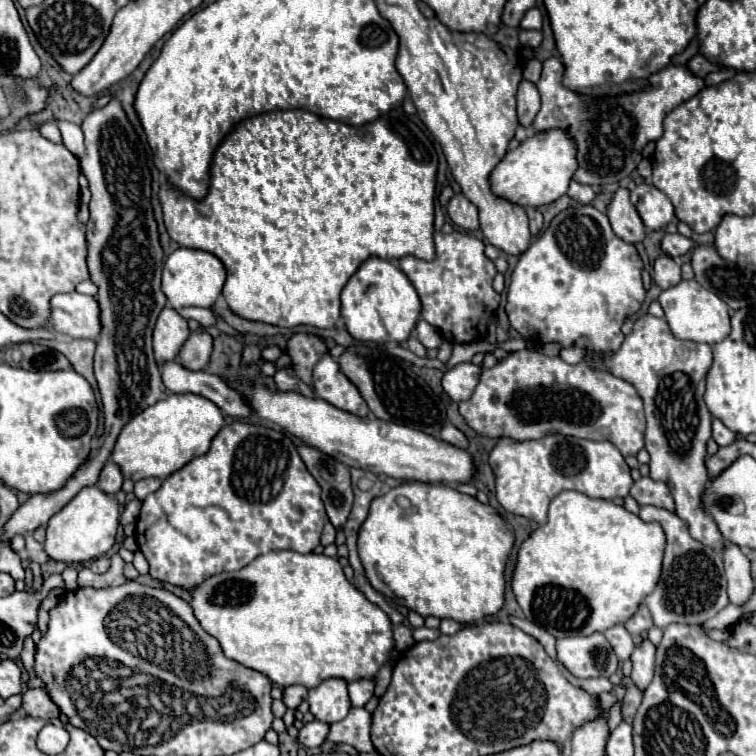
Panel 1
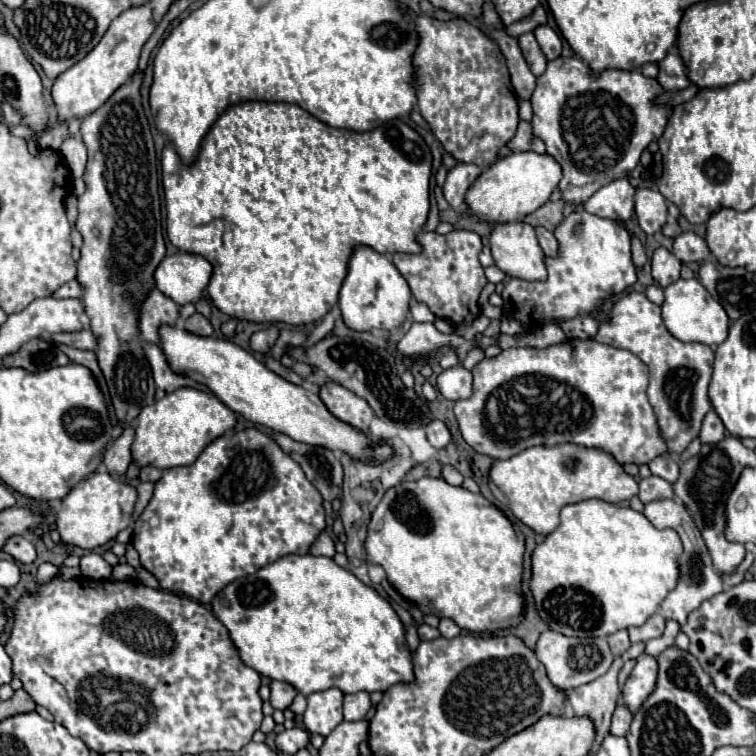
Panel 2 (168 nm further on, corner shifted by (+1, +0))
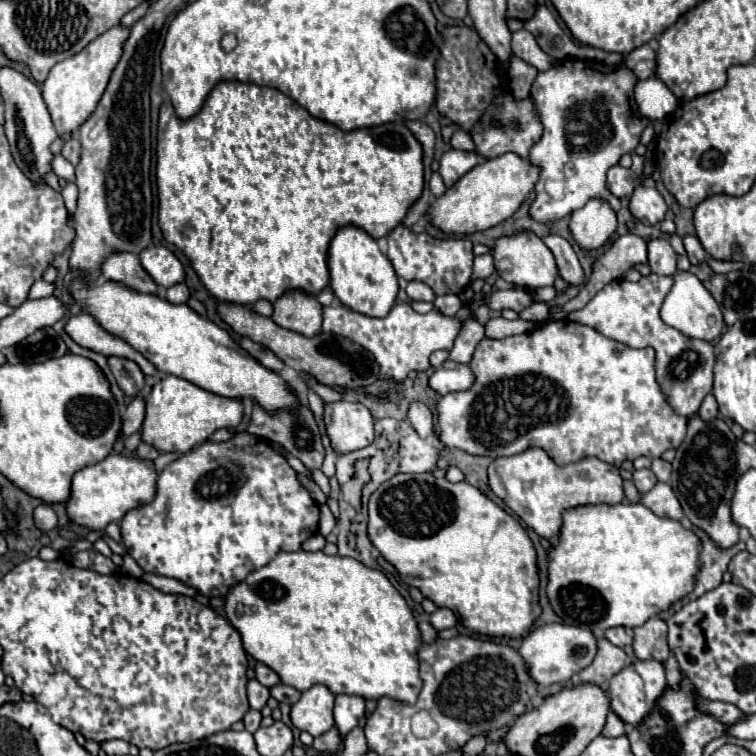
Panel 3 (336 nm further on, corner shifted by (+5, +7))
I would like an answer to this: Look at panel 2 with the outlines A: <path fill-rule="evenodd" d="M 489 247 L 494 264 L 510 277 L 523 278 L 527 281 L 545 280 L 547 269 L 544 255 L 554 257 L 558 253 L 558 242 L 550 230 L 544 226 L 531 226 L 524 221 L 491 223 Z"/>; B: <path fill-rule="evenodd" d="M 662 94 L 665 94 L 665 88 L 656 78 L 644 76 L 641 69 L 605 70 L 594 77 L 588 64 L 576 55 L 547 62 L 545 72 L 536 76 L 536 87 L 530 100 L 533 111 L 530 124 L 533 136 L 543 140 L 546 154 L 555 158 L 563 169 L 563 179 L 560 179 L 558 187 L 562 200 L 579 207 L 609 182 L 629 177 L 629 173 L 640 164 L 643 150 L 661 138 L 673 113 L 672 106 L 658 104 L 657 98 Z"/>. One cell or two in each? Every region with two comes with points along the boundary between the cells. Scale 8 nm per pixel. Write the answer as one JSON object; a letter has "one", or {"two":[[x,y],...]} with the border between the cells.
{"A":{"two":[[534,227],[536,240],[544,254]]},"B":"one"}

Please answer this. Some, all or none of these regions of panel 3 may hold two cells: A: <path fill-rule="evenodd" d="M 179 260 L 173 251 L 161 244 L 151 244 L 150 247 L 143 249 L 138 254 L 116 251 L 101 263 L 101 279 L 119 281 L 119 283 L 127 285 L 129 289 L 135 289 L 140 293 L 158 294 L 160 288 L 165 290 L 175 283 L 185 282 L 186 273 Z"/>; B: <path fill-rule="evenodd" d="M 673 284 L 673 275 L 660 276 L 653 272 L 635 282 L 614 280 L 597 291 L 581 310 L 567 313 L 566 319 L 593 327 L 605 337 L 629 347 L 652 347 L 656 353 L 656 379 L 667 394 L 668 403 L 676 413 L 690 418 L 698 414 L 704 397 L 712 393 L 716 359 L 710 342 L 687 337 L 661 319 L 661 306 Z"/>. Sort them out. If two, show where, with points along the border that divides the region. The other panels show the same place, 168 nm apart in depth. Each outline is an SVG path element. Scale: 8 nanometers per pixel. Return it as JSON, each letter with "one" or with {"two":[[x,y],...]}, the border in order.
{"A":{"two":[[138,254],[140,265],[159,288]]},"B":"one"}

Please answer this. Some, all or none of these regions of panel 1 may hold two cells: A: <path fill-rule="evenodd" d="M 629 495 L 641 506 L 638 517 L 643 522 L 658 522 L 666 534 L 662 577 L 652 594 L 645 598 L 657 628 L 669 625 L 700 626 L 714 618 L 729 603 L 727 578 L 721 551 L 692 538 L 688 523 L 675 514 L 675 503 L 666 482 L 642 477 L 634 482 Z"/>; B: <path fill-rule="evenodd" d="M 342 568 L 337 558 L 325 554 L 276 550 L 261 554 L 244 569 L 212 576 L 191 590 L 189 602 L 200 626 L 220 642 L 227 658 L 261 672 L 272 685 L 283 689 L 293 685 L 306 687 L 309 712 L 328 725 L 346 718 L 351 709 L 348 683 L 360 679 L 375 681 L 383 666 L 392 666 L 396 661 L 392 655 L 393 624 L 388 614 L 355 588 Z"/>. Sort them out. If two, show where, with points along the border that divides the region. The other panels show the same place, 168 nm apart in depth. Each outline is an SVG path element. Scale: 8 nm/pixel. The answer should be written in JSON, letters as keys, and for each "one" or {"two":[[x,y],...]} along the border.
{"A":{"two":[[641,506],[651,504],[674,511]]},"B":{"two":[[347,683],[340,677],[330,677],[324,679],[315,687],[308,689]]}}

